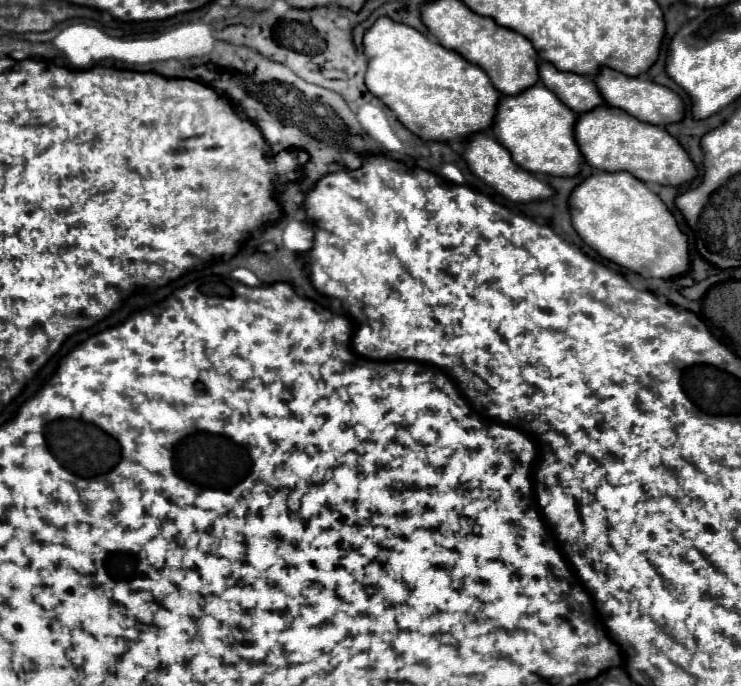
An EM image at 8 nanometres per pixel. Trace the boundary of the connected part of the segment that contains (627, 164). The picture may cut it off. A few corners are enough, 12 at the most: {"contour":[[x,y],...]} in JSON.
{"contour":[[620,108],[580,114],[586,162],[662,186],[696,164],[674,136]]}

